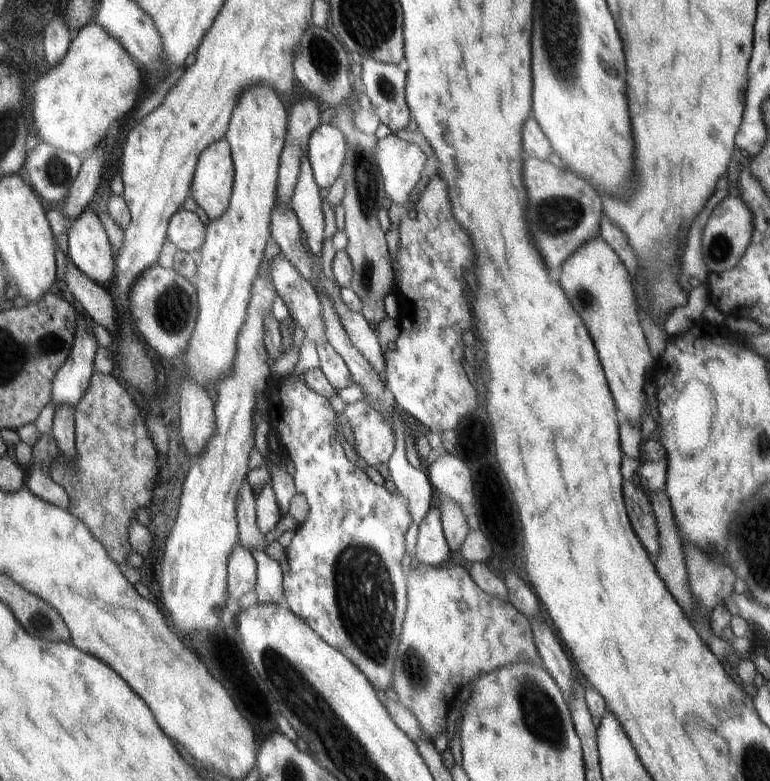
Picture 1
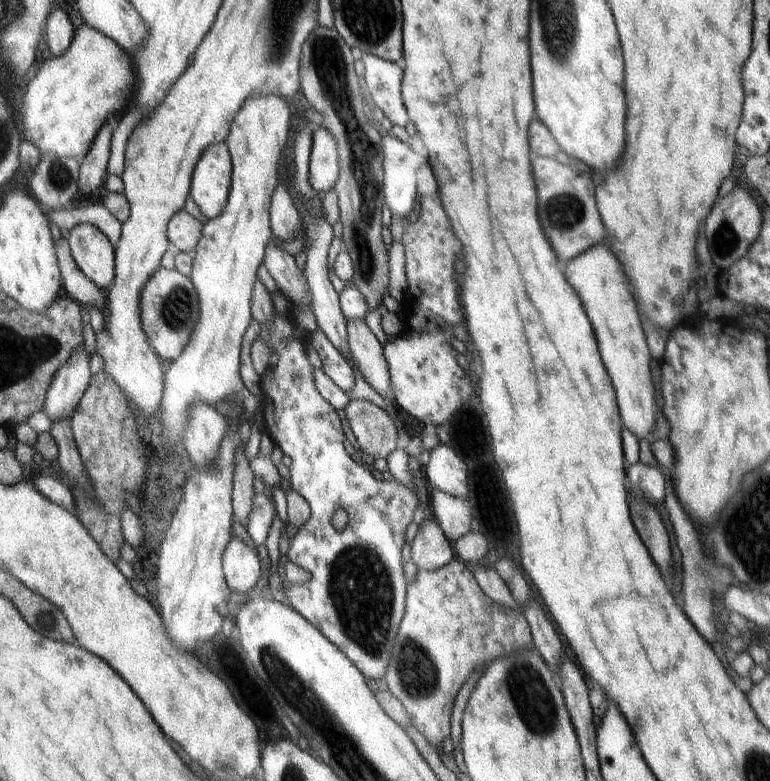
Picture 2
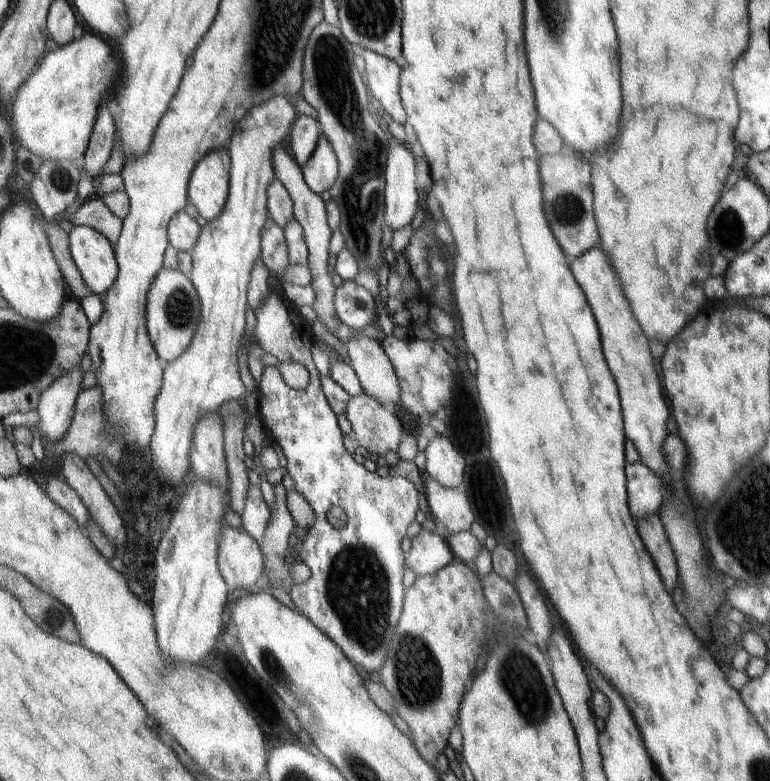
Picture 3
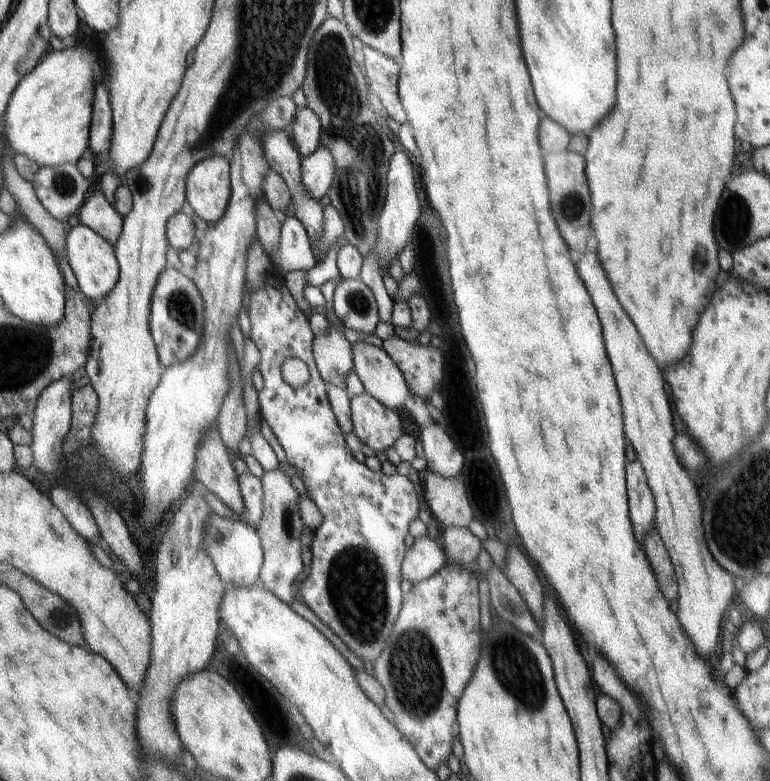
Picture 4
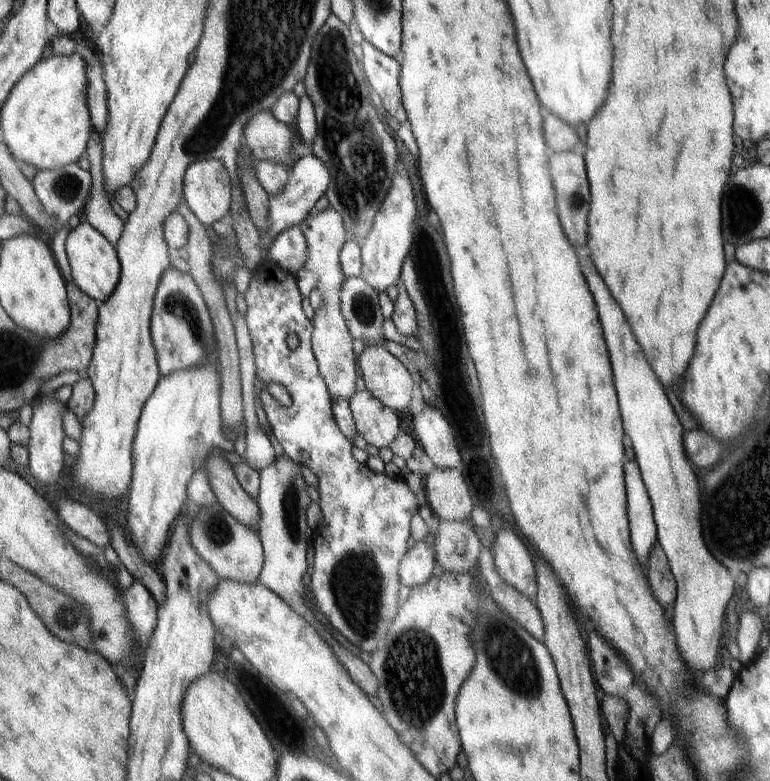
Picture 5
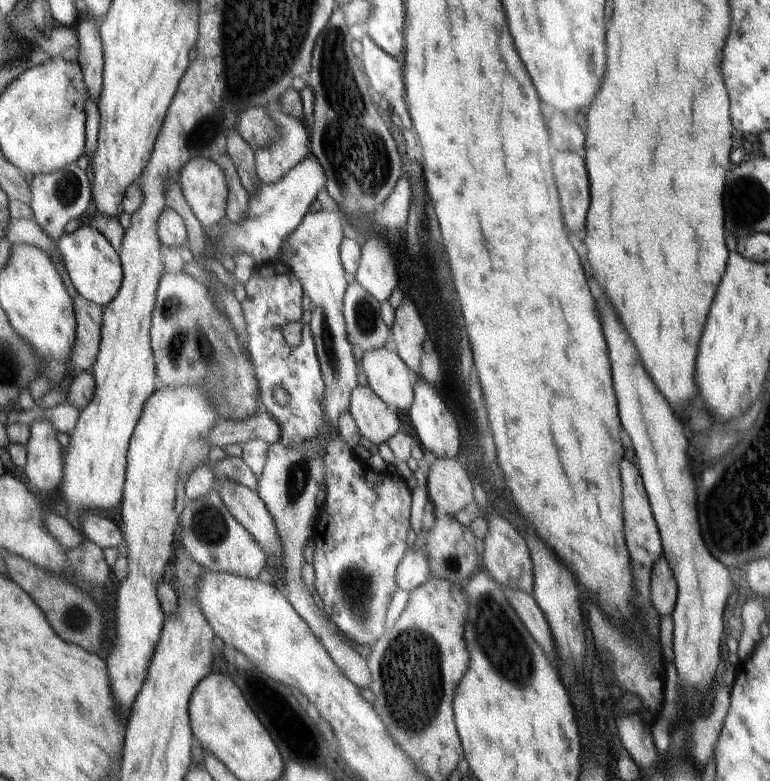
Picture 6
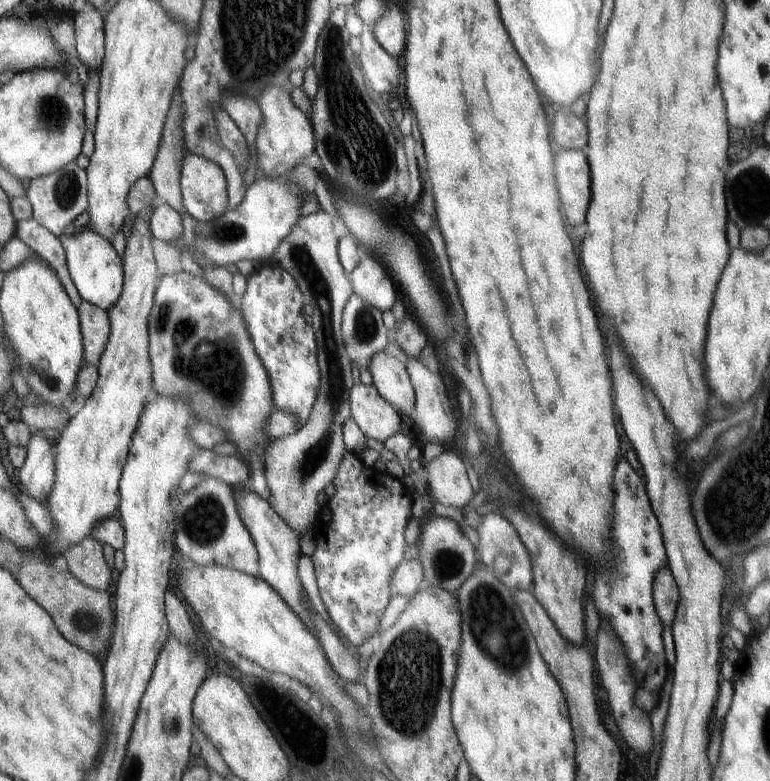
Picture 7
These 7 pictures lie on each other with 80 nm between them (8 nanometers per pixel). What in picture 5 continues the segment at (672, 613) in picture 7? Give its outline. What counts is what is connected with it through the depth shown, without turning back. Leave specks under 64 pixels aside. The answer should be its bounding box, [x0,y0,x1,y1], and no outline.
[646,541,677,608]

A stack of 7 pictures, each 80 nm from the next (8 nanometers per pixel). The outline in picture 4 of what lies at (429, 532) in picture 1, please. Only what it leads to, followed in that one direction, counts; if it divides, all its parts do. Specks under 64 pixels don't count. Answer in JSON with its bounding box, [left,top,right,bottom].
[401,535,447,583]

